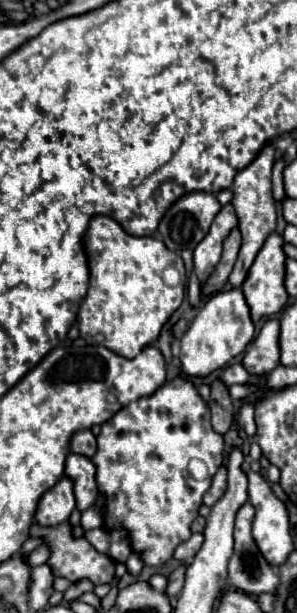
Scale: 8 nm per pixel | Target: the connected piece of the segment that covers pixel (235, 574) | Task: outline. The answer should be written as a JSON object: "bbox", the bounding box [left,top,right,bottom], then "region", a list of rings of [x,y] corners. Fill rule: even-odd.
{"bbox":[228,502,278,594],"region":[[[246,502],[236,514],[234,526],[234,554],[228,562],[228,582],[246,594],[274,592],[278,588],[278,574],[260,554],[252,538],[254,506]]]}

